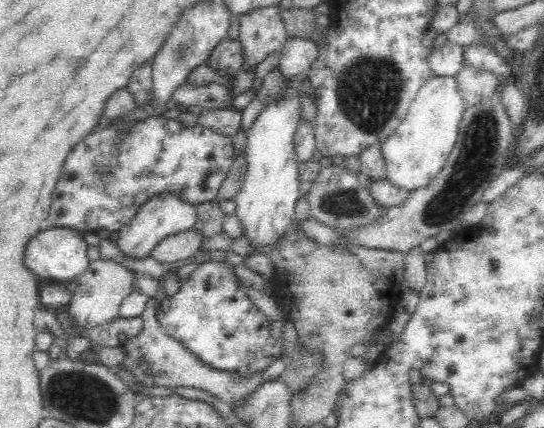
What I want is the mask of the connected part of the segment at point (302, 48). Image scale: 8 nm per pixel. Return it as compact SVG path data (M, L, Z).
M314 36L309 38L296 37L287 41L280 49L279 69L293 83L295 79L307 76L309 68L318 54L318 45Z

